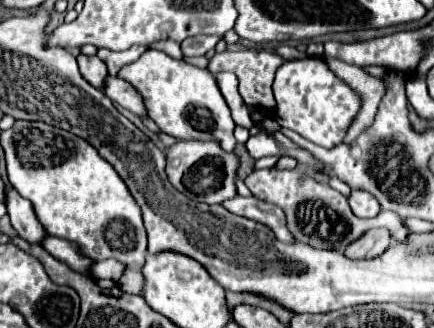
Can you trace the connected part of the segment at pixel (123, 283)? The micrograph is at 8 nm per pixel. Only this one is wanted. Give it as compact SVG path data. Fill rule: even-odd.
M128 268L128 270L124 272L124 276L120 278L118 286L120 286L124 292L130 292L130 294L140 294L140 290L142 290L140 280L142 280L140 270L132 270L132 268Z

